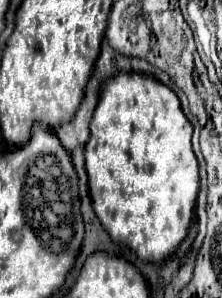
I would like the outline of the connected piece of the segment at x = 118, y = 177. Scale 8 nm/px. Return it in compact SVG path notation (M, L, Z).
M120 71L100 87L98 105L90 123L90 139L84 151L90 197L106 233L114 241L132 247L140 259L160 263L170 257L186 237L198 195L198 161L190 137L192 125L184 117L176 93L154 77Z

